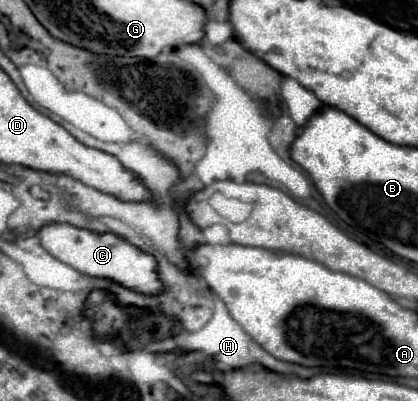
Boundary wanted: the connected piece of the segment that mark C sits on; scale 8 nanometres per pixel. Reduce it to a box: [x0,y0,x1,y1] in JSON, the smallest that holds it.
[35,223,163,295]

